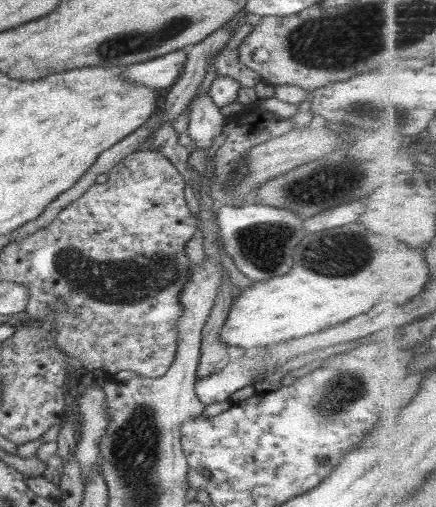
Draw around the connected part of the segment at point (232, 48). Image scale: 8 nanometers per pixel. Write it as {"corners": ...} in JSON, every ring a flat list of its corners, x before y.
{"corners":[[242,23,231,32,230,39,218,54,214,56,213,65,216,76,228,76,239,84,239,87,245,86,253,88,260,82,260,76,254,70,244,66,238,58,238,49,240,43,252,31,253,26,248,23]]}

